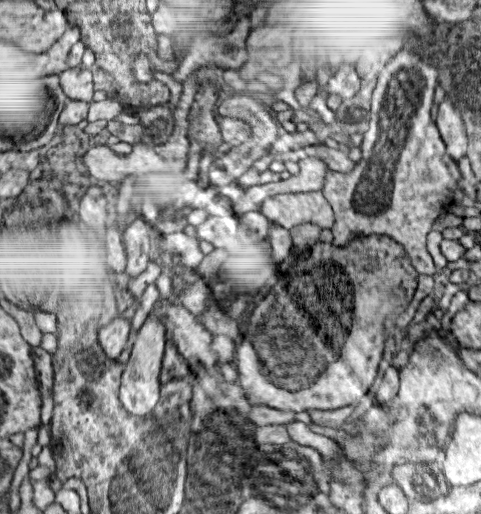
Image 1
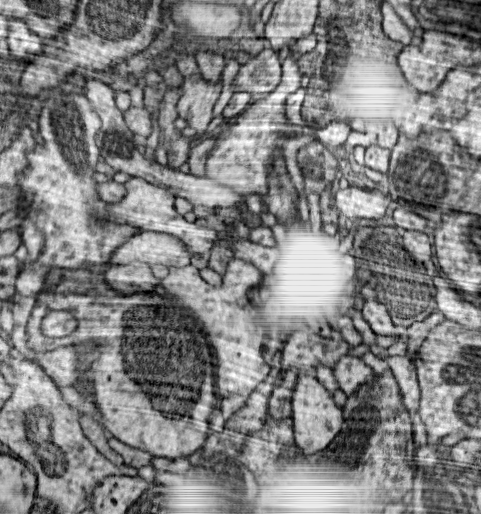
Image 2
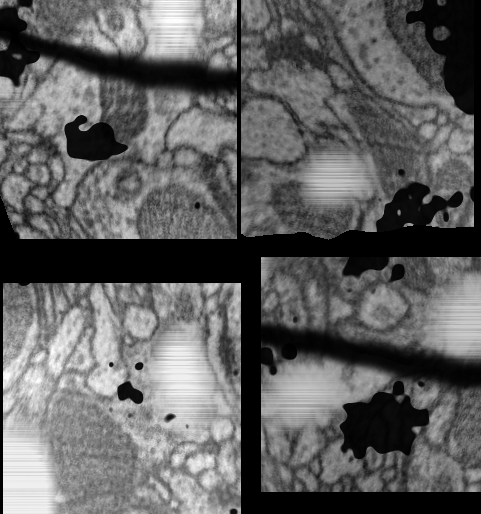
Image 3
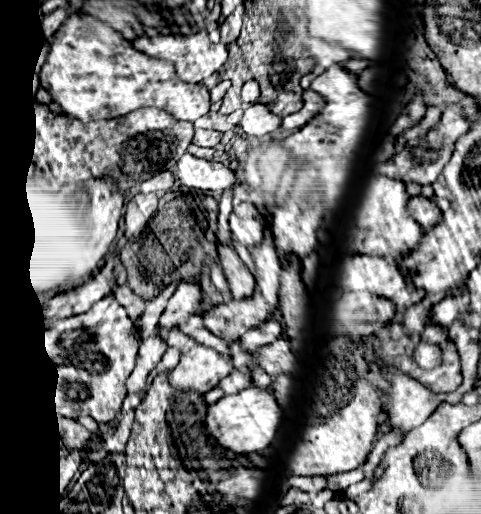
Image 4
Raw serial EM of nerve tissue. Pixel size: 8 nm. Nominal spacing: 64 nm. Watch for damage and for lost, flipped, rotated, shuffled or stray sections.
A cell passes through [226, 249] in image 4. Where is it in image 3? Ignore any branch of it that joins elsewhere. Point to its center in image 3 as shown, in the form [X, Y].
[426, 394]

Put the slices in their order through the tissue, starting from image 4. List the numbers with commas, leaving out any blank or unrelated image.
4, 2, 1, 3

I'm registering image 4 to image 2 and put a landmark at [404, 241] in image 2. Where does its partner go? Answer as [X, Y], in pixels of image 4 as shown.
[157, 202]

